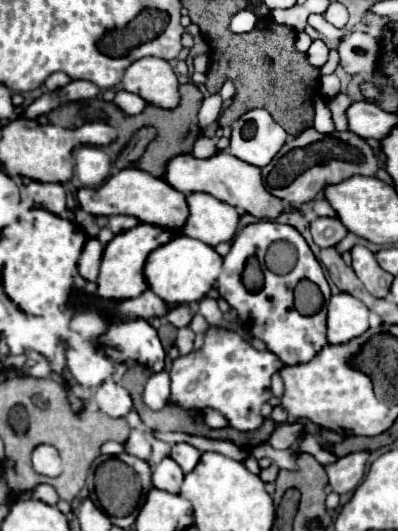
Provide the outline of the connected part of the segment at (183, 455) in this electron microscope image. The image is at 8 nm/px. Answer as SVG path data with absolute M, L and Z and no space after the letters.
M177 443L177 445L173 445L171 457L181 465L181 469L185 473L189 473L199 463L201 453L193 445L189 445L189 443Z

